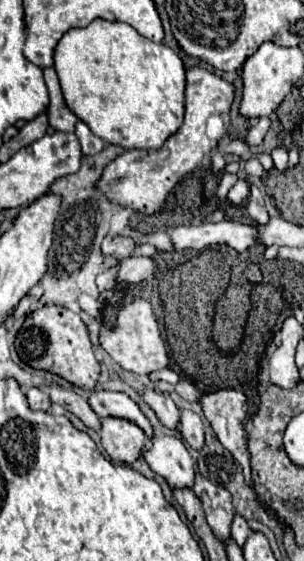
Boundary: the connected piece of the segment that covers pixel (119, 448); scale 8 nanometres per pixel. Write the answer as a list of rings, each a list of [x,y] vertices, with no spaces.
[[[102,417],[100,423],[100,443],[114,461],[132,463],[142,455],[146,433],[136,423],[120,417]]]

